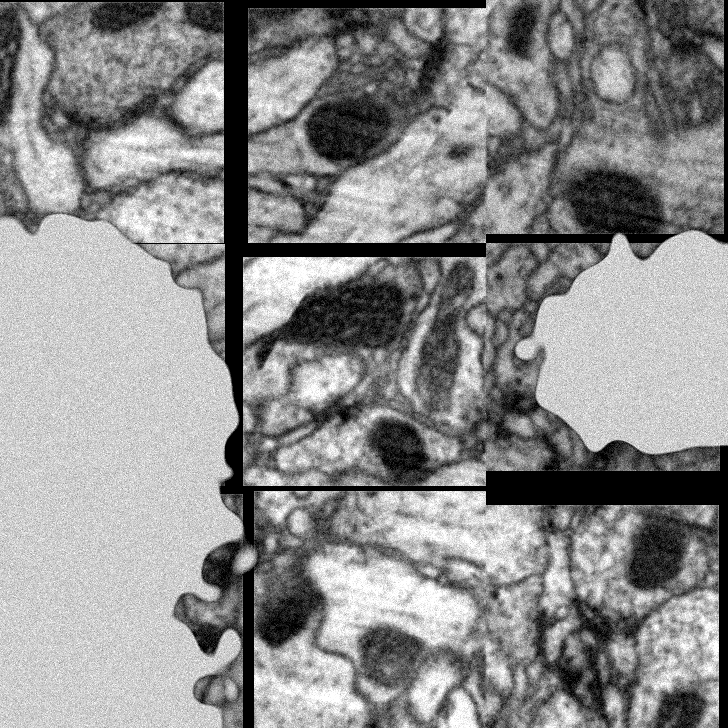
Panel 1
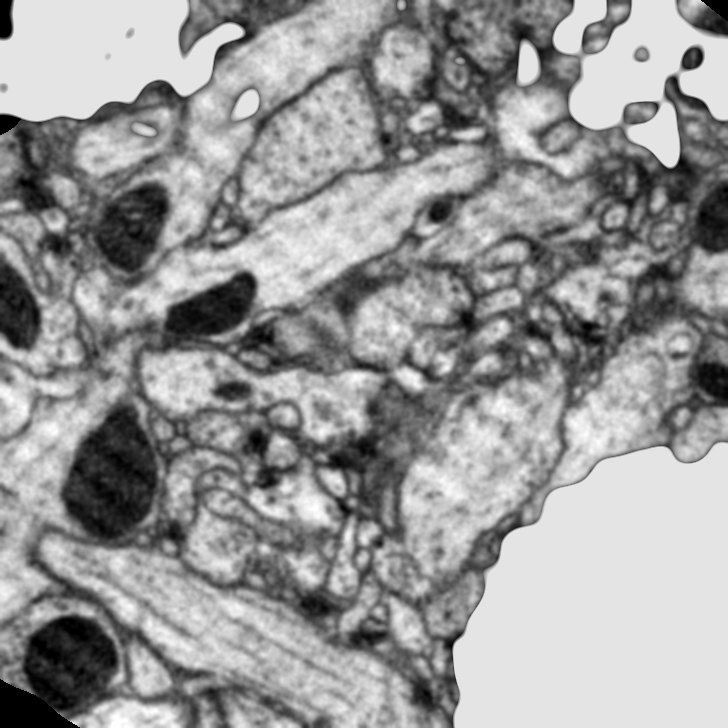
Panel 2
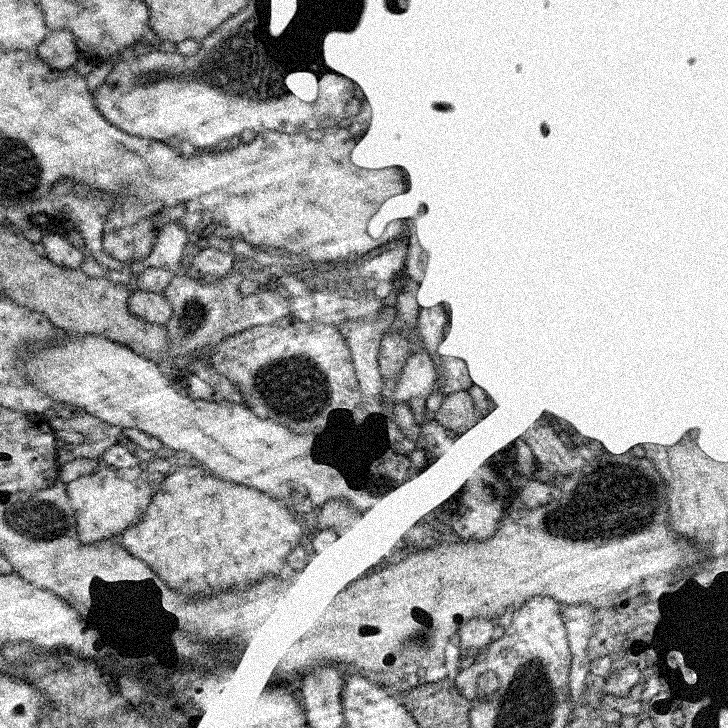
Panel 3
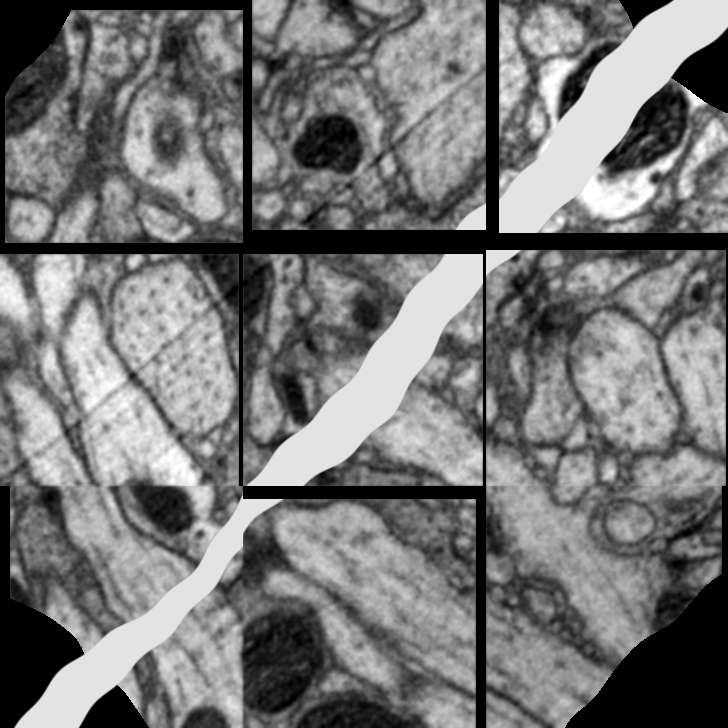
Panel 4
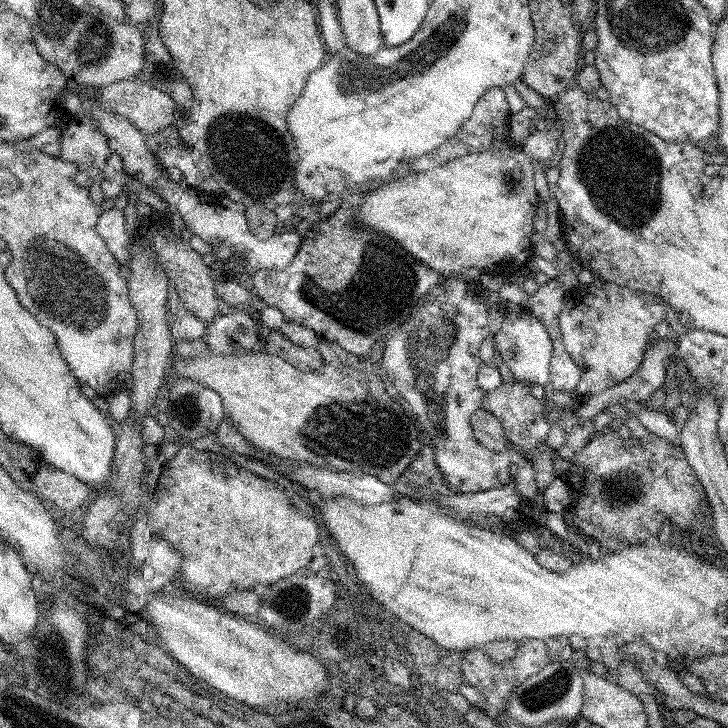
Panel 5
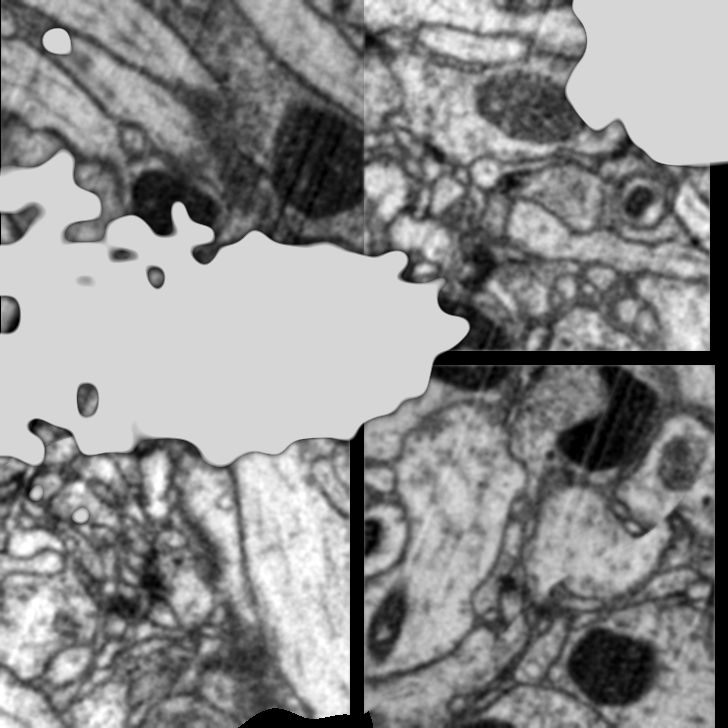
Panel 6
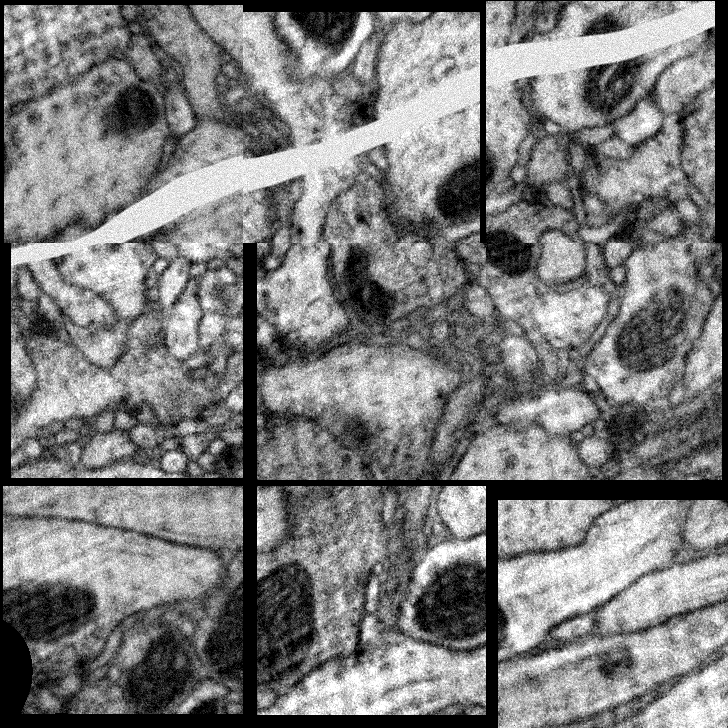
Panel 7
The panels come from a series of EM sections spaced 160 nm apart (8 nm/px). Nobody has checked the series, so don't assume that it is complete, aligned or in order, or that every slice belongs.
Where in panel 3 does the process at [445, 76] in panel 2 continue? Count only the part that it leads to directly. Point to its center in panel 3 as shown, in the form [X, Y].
[99, 438]

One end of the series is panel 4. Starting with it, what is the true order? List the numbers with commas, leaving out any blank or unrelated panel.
4, 7, 6, 5, 1, 2, 3

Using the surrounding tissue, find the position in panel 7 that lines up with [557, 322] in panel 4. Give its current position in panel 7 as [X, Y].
[270, 232]

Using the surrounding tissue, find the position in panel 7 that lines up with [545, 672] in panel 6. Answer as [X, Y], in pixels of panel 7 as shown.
[134, 65]

